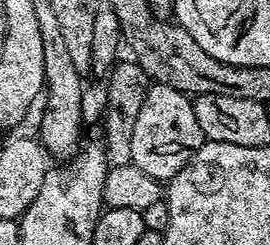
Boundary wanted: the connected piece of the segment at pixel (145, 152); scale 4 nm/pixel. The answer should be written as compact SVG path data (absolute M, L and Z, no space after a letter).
M155 83L149 84L146 99L142 99L130 146L132 164L161 183L182 171L182 167L186 167L188 160L203 147L206 140L202 127L198 127L192 102L189 94Z

